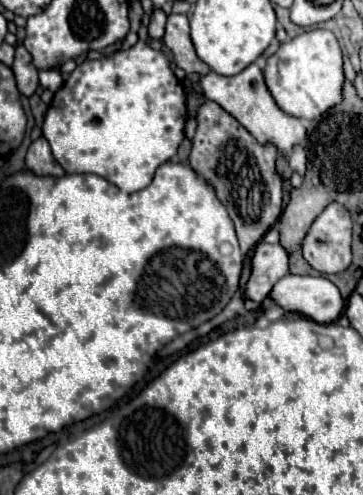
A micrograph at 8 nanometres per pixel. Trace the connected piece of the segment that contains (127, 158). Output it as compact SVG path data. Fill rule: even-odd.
M139 40L133 48L117 52L113 58L85 60L79 64L69 80L55 92L43 122L43 136L67 174L97 174L121 192L137 192L149 186L155 170L175 156L185 138L185 118L185 92L181 82L173 76L165 54Z

